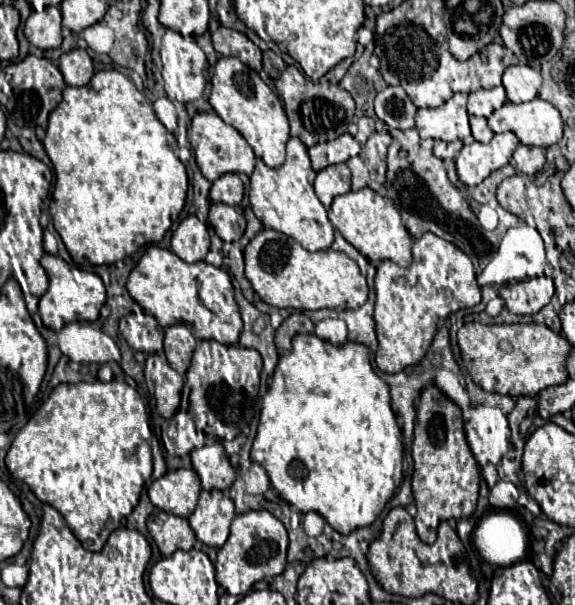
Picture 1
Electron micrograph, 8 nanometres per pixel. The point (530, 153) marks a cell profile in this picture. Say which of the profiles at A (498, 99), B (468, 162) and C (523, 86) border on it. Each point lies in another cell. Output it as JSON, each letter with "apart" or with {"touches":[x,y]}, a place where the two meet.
{"A":"apart","B":{"touches":[513,153]},"C":"apart"}

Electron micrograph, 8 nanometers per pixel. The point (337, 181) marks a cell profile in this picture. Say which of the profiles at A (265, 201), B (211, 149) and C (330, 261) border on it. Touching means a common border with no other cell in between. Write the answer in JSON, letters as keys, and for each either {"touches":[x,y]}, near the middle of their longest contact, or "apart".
{"A":{"touches":[317,195]},"B":"apart","C":"apart"}

